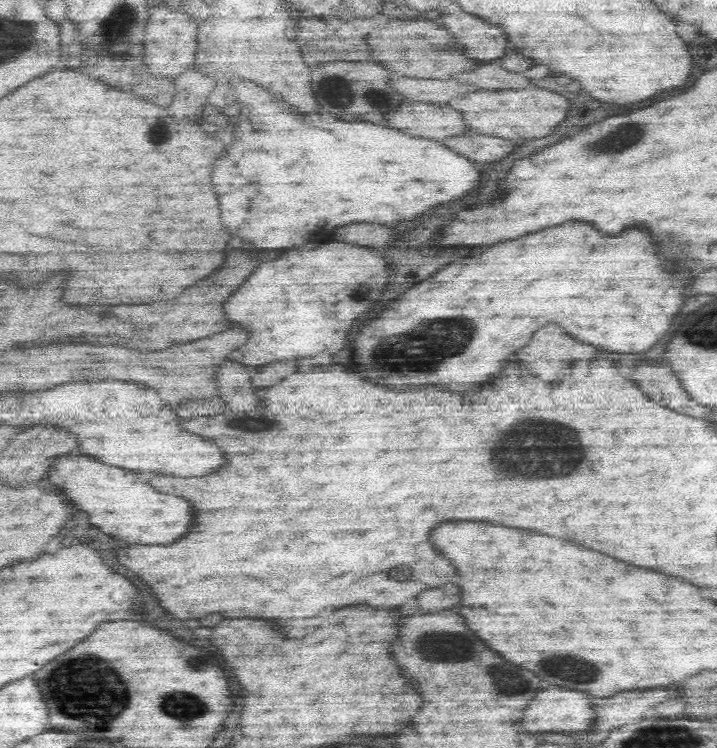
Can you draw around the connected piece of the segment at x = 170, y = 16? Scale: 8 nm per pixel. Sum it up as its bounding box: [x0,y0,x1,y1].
[143,5,196,80]

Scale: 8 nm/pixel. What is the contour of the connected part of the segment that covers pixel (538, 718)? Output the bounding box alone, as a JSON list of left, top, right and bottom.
[520,688,592,732]

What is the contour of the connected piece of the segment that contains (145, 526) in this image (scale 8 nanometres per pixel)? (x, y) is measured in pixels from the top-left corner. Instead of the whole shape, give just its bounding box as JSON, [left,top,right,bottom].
[46,454,192,544]

